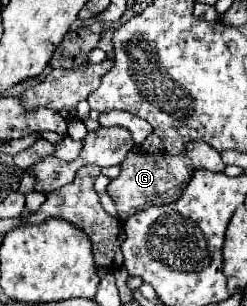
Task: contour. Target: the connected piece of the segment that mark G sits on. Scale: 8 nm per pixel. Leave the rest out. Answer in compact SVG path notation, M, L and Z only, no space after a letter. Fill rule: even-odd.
M194 141L186 145L186 151L182 155L170 155L170 153L142 153L142 151L130 151L128 157L122 161L122 171L116 179L108 185L108 195L112 197L118 217L126 221L134 213L144 211L150 205L166 205L180 197L184 185L188 185L192 171L206 169L206 171L224 171L224 163L220 159L220 153L212 149L210 145L202 141Z

